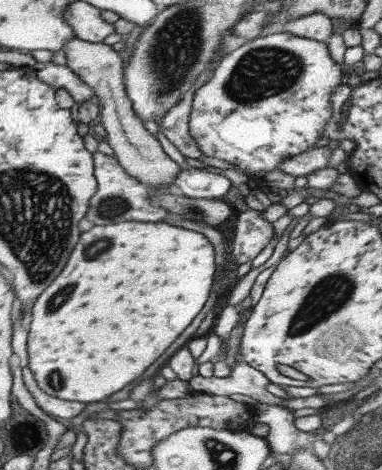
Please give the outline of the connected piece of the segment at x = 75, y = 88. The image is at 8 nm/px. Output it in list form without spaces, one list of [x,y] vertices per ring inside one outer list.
[[[37,62],[33,68],[38,78],[55,89],[66,89],[74,101],[80,103],[82,99],[91,97],[94,89],[78,78],[66,65],[53,64],[53,62]]]

